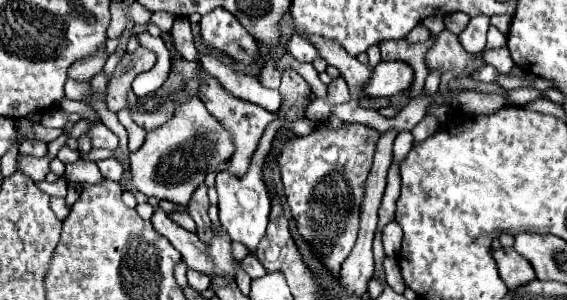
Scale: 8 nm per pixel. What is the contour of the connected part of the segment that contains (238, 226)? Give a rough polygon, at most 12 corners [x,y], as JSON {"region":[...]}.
{"region":[[266,128],[244,176],[216,174],[220,222],[256,252],[270,196],[262,164],[274,138]]}

